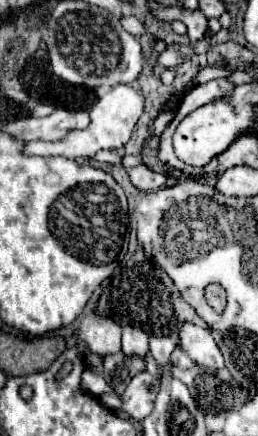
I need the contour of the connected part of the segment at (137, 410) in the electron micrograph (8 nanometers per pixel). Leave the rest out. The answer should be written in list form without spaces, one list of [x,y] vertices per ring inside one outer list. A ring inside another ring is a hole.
[[[140,372],[136,378],[130,380],[128,388],[124,390],[122,410],[128,412],[134,420],[144,420],[154,408],[158,392],[160,392],[160,376]]]

